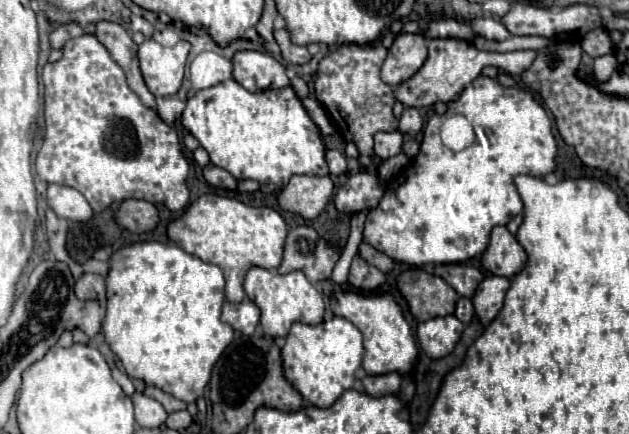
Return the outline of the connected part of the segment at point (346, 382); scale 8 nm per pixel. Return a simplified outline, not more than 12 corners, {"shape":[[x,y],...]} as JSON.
{"shape":[[339,316],[295,322],[281,348],[305,404],[353,388],[361,332]]}

